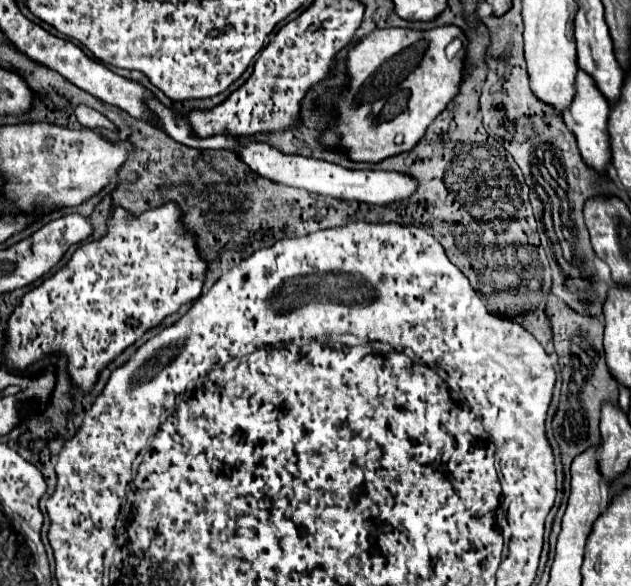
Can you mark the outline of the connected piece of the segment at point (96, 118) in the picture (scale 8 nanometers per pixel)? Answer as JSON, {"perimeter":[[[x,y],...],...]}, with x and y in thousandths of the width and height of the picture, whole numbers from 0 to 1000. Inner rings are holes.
{"perimeter":[[[125,179],[117,186],[124,208],[139,218],[168,218],[174,224],[184,224],[184,213],[165,200],[163,195],[144,186],[135,179]]]}

